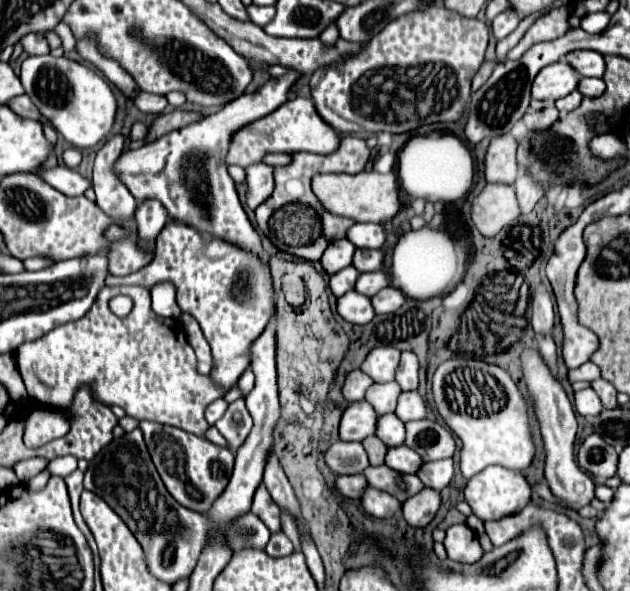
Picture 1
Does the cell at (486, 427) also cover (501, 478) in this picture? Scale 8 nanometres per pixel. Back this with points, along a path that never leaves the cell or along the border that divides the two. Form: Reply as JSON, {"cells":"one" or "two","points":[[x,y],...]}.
{"cells":"two","points":[[467,480],[472,479],[474,475],[481,473],[486,467],[492,465],[503,465],[508,469],[522,472]]}

